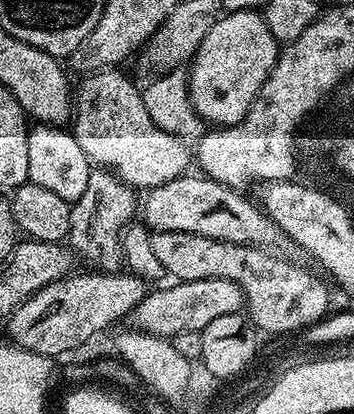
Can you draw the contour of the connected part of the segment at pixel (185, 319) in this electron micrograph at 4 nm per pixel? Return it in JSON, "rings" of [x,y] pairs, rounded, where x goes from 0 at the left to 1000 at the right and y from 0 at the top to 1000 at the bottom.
{"rings":[[[596,669],[562,679],[489,679],[480,693],[424,700],[393,737],[381,737],[370,763],[373,787],[463,819],[486,819],[506,804],[571,800],[616,766],[667,761],[692,742],[692,710],[664,679]]]}

